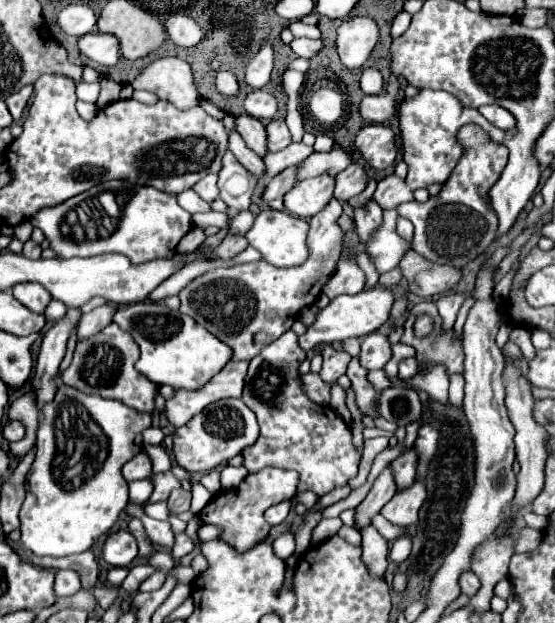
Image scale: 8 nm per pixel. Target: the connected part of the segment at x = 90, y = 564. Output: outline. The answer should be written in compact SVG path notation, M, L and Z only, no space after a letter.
M87 550L83 554L69 556L69 558L45 558L45 564L35 564L35 566L75 570L79 574L79 578L83 580L83 590L93 588L97 582L97 576L99 576L99 566L97 566L97 560L91 550Z

